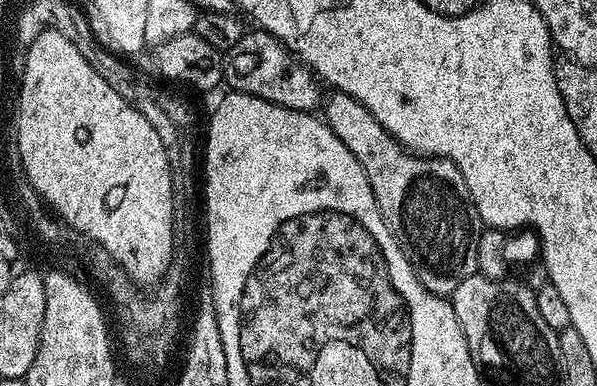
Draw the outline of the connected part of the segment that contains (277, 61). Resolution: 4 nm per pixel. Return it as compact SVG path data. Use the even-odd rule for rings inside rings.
M258 28L252 31L252 34L251 31L244 33L243 38L223 54L223 82L231 85L228 87L232 91L241 94L252 94L285 108L314 111L319 102L320 86L316 75L272 34Z

